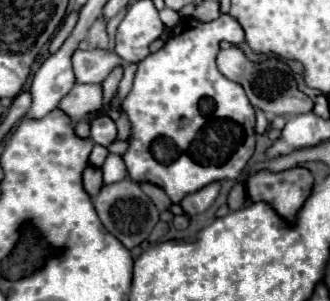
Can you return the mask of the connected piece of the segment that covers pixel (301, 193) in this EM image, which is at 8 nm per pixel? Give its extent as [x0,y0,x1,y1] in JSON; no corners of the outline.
[245,168,313,220]

